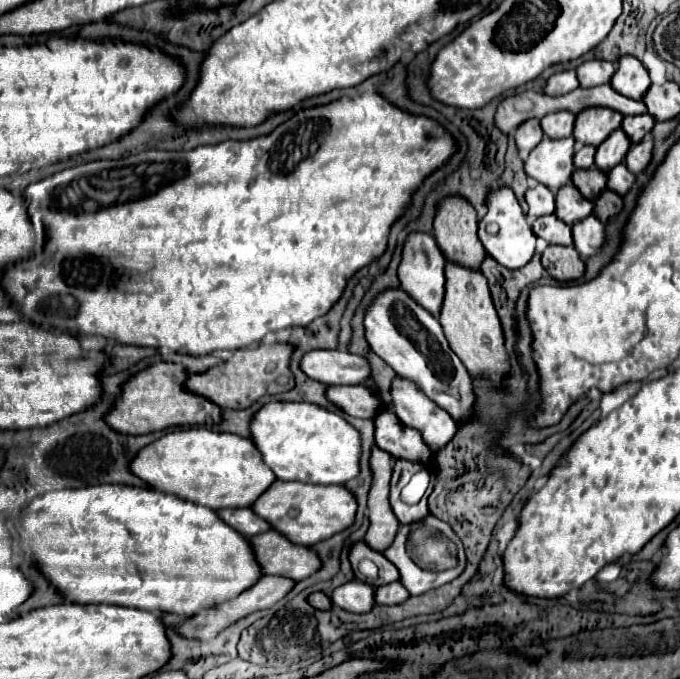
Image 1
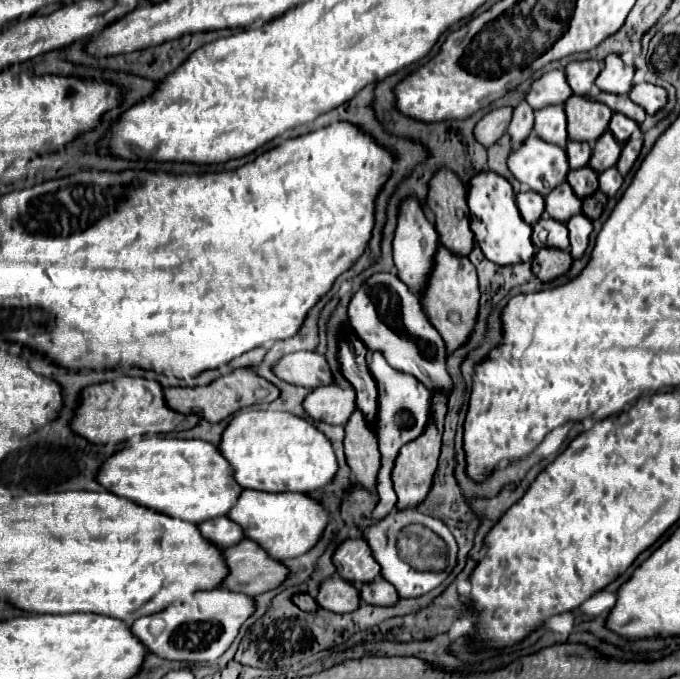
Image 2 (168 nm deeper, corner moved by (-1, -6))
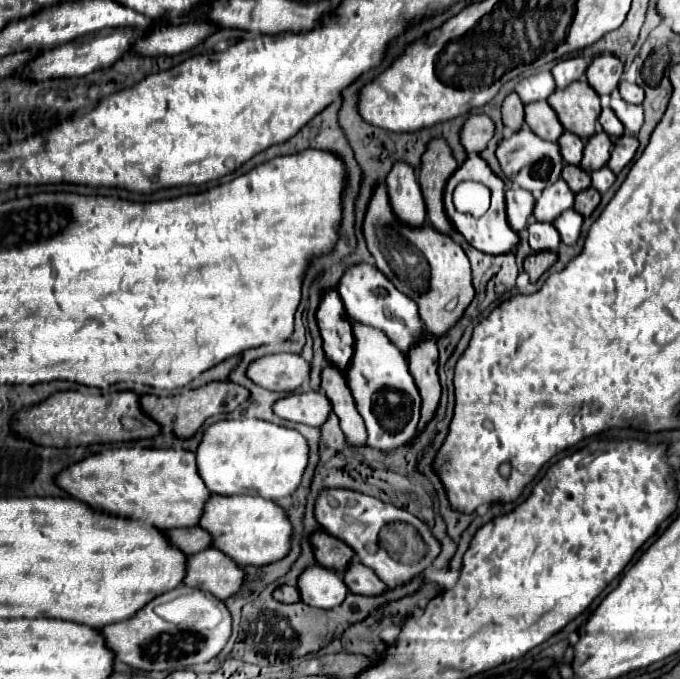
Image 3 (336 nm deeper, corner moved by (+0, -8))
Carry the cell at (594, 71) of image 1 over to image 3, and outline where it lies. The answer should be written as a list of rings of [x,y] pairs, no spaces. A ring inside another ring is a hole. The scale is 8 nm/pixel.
[[[577,56],[577,58],[567,58],[567,60],[557,62],[551,68],[551,74],[555,78],[557,88],[567,88],[571,82],[581,80],[585,70],[587,70],[587,62],[581,56]]]

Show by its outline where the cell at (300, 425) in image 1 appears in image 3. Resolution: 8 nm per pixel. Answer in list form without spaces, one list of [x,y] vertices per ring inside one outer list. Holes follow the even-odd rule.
[[[255,418],[223,420],[203,430],[195,456],[199,462],[199,476],[211,494],[251,494],[279,500],[293,494],[301,482],[307,466],[307,442],[297,430],[271,422]]]

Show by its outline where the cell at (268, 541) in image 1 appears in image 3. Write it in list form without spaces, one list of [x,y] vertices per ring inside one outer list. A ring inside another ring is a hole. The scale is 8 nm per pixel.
[[[215,548],[187,556],[187,574],[183,578],[185,586],[211,592],[215,598],[223,600],[235,594],[241,588],[241,582],[243,570]]]

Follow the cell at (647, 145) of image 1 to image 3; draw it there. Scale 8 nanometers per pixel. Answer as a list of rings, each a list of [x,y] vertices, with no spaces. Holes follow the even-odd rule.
[[[623,134],[623,136],[615,138],[613,150],[611,150],[611,158],[609,158],[607,166],[609,166],[615,174],[619,174],[619,172],[631,162],[631,158],[633,158],[635,152],[637,152],[637,148],[639,148],[639,140],[637,140],[635,136],[631,136],[631,134]]]

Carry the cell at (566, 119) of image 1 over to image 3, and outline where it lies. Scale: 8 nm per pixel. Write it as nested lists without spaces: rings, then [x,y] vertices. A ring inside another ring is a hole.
[[[545,100],[525,104],[525,122],[537,136],[549,142],[557,142],[559,136],[563,134],[563,126],[557,120],[557,114]]]

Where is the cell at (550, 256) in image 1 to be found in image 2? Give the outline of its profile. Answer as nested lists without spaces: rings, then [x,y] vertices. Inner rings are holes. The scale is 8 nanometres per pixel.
[[[542,248],[534,254],[532,260],[532,272],[542,280],[542,282],[552,282],[558,276],[566,274],[572,266],[572,256],[566,250],[556,250],[556,248]]]

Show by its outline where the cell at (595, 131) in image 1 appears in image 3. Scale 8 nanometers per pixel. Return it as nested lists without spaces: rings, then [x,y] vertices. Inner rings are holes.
[[[585,80],[573,82],[567,90],[555,90],[547,102],[557,112],[565,130],[577,134],[581,140],[595,134],[601,104],[597,92]]]

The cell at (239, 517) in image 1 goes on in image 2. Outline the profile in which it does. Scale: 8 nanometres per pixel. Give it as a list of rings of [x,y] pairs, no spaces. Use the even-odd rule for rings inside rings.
[[[228,516],[200,522],[198,528],[204,538],[208,538],[210,542],[214,542],[220,548],[230,548],[232,544],[240,544],[240,540],[244,540],[242,528]]]

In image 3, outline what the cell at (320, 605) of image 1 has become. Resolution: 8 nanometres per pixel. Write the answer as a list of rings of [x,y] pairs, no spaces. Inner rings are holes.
[[[283,584],[283,586],[275,588],[273,596],[275,596],[275,600],[285,602],[285,604],[293,604],[293,602],[299,602],[299,600],[301,600],[301,598],[299,598],[297,588],[295,588],[295,586],[287,586],[287,584]]]

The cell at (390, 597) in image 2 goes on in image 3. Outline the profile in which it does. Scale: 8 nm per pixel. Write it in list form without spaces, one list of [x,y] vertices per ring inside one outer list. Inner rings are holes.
[[[355,558],[353,566],[349,566],[347,572],[343,574],[343,580],[351,592],[363,594],[363,596],[367,596],[367,594],[377,596],[387,590],[387,586],[383,586],[383,582],[377,578],[377,574],[371,568],[363,566],[357,558]]]

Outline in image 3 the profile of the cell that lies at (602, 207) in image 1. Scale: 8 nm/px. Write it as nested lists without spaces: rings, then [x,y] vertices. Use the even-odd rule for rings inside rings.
[[[587,188],[587,190],[583,190],[583,192],[579,192],[577,196],[575,196],[575,210],[581,214],[581,216],[591,216],[591,212],[597,208],[597,204],[599,204],[599,200],[601,200],[601,196],[599,196],[599,192],[595,190],[595,188]]]

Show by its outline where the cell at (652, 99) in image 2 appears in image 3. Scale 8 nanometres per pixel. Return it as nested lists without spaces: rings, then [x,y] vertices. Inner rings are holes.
[[[621,80],[619,94],[621,94],[621,98],[625,102],[631,102],[631,104],[641,104],[643,102],[643,90],[637,84],[631,84],[631,82]]]

